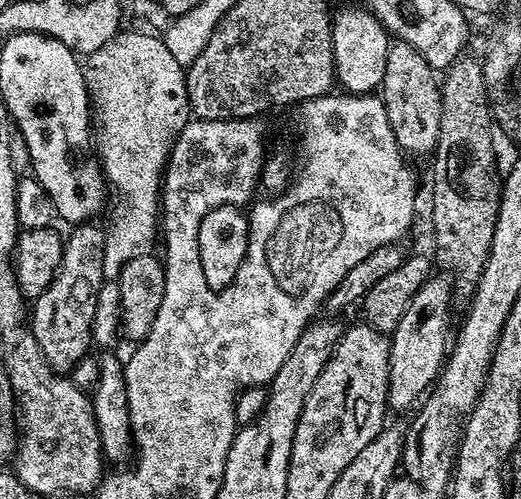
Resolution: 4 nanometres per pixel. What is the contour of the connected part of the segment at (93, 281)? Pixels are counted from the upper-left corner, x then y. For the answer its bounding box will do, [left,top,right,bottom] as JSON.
[30,222,106,374]

